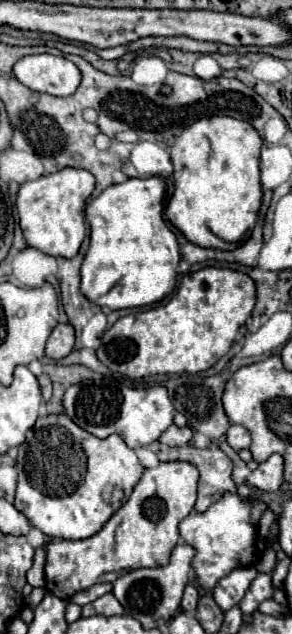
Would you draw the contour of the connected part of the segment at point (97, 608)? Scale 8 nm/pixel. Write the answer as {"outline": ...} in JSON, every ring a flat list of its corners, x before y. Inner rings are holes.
{"outline":[[107,593,103,597,99,597,93,603,87,603,81,607,81,615,83,617,91,617,91,615,123,615,123,607,119,607,119,601]]}

